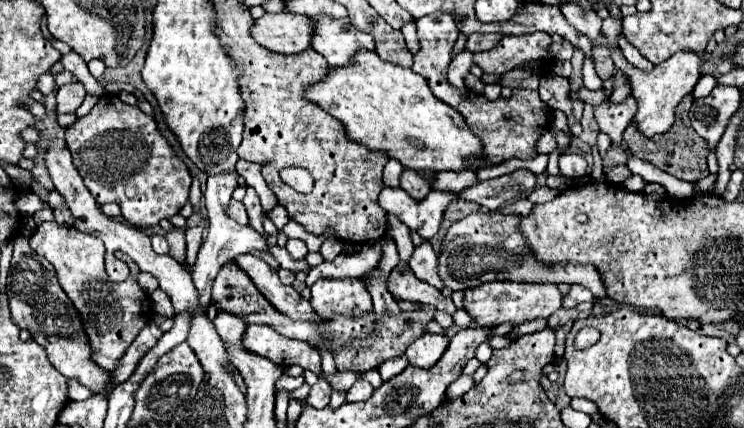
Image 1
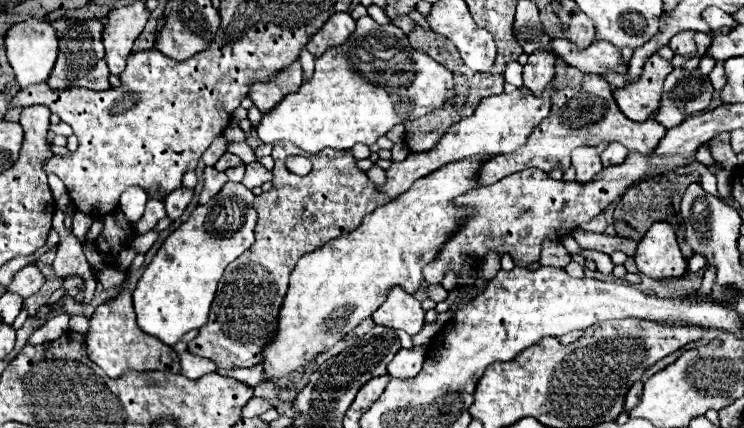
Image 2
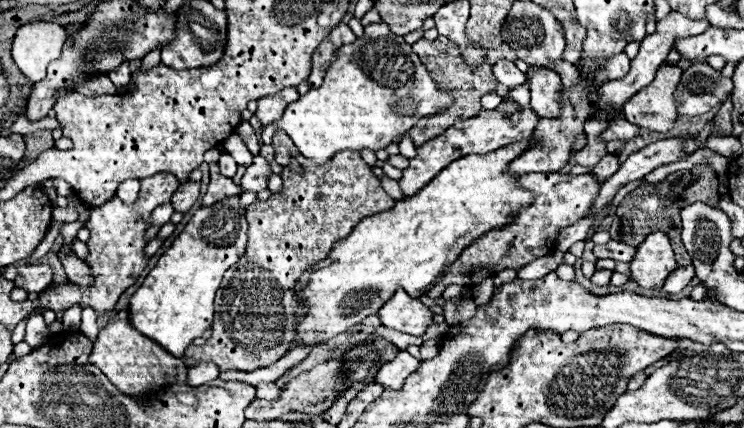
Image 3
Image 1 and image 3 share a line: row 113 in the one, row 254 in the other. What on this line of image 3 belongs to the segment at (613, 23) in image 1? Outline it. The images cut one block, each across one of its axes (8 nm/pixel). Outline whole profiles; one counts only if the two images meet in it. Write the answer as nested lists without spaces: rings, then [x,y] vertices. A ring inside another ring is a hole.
[[[662,230],[648,234],[638,246],[636,258],[630,262],[632,280],[644,288],[660,286],[676,268],[678,264],[674,260],[670,238]]]

